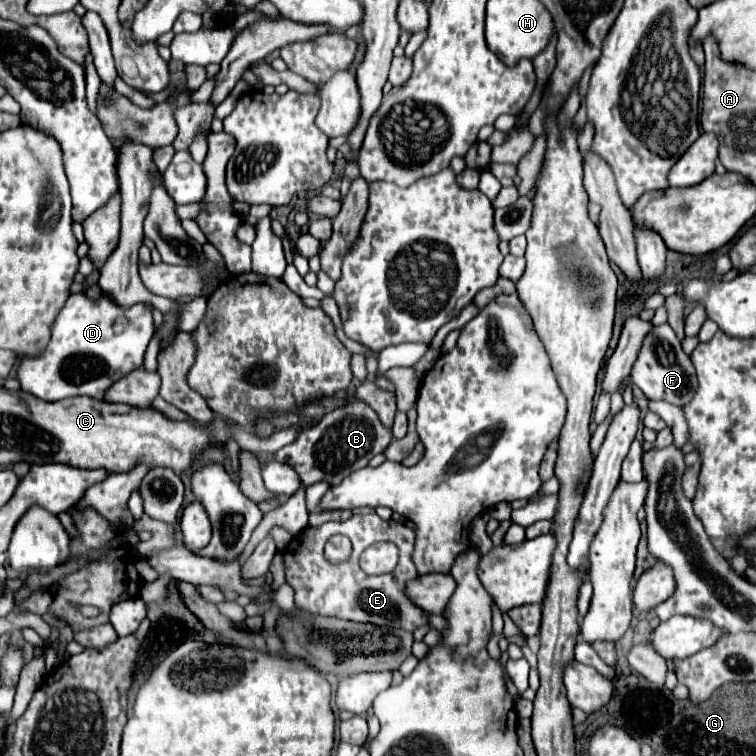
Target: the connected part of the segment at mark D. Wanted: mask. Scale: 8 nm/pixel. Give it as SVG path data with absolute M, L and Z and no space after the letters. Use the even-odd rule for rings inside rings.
M76 293L60 311L46 351L36 359L28 357L20 363L18 381L22 391L28 391L42 401L60 401L74 395L104 399L104 393L112 383L142 365L152 335L152 313L144 303L120 307L112 295L100 293L98 299L90 299L86 293Z

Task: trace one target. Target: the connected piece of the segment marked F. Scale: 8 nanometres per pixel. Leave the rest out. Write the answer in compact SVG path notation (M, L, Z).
M668 323L654 327L646 335L642 351L632 367L632 383L636 383L650 401L668 401L678 407L688 405L688 401L692 401L692 397L696 395L698 391L696 369L690 357L682 351L678 337L674 335Z

